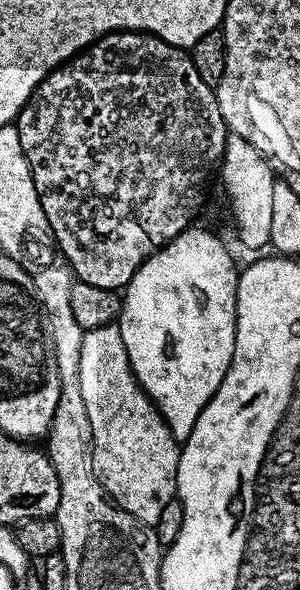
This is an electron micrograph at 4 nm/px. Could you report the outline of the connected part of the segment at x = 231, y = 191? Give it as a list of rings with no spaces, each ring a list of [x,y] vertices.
[[[230,133],[226,137],[224,158],[219,172],[220,175],[223,174],[240,242],[249,250],[268,247],[272,223],[272,191],[277,179],[270,161],[243,137]]]

